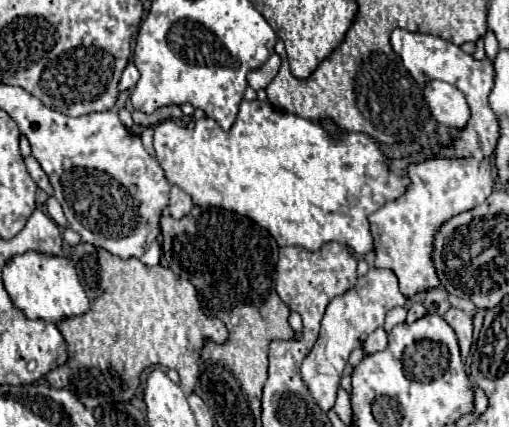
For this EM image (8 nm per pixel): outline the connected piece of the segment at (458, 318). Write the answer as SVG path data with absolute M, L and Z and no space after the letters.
M450 307L444 315L444 321L454 329L458 343L460 343L460 353L462 359L467 359L472 347L472 315L464 313L462 309Z

